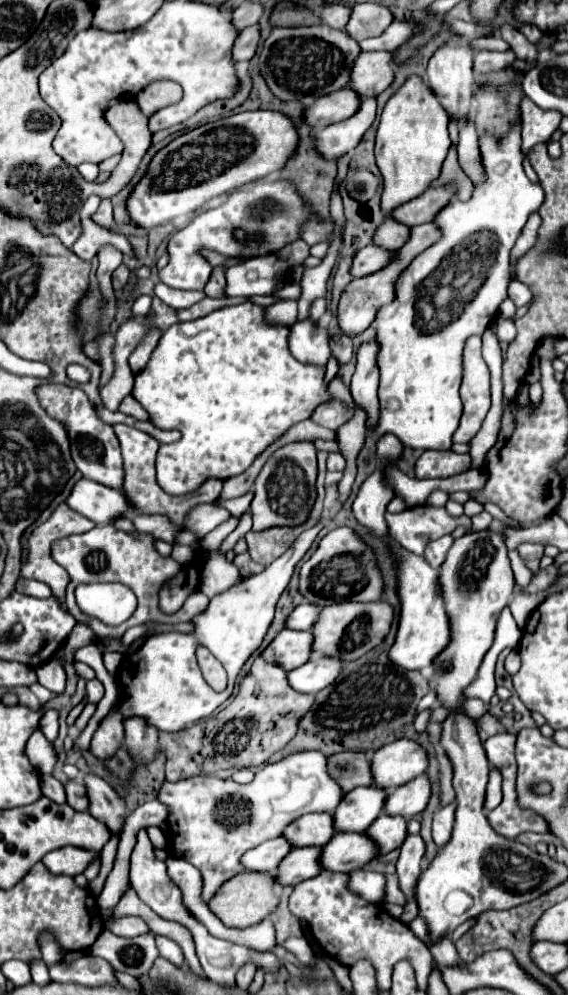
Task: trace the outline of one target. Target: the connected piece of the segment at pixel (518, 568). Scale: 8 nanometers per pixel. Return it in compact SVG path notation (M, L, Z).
M508 551L508 557L510 557L510 561L512 561L512 571L514 571L516 583L518 583L518 587L524 591L526 585L530 583L530 579L532 579L532 573L530 573L528 567L524 565L524 561L520 559L518 551Z

